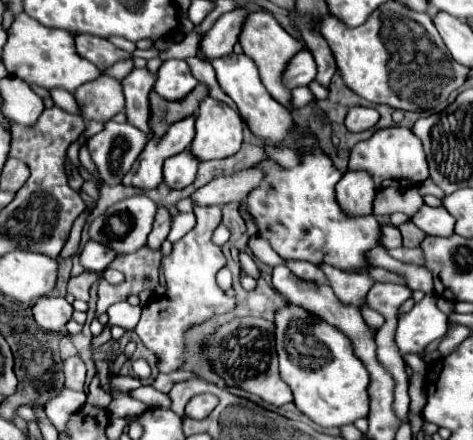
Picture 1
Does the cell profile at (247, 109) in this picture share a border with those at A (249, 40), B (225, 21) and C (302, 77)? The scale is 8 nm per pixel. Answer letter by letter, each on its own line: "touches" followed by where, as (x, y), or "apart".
A: touches (262, 81)
B: touches (222, 56)
C: apart

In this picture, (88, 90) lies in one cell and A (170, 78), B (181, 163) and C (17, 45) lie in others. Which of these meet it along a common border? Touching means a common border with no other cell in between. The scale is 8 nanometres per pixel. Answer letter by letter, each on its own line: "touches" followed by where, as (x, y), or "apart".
A: apart
B: apart
C: touches (86, 82)

